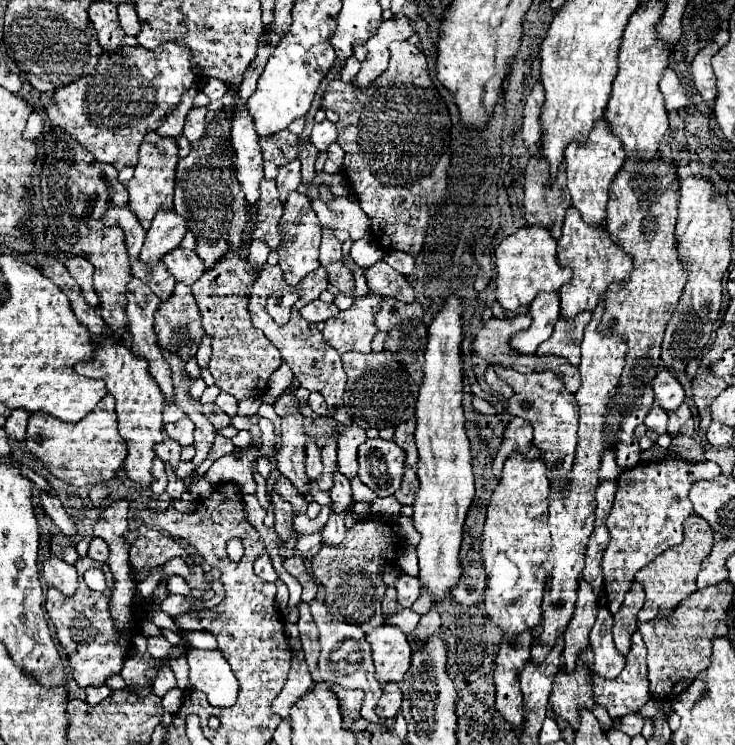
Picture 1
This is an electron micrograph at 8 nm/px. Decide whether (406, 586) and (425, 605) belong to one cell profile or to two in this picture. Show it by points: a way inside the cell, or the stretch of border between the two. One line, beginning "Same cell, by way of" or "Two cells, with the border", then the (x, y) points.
Two cells, with the border (412, 608), (412, 605), (420, 598), (421, 588)

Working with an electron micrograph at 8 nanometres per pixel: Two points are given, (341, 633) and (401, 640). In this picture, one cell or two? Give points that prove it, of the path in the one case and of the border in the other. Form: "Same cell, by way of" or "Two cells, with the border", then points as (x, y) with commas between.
Two cells, with the border (366, 633), (366, 641), (371, 645), (372, 659), (375, 667), (375, 678), (376, 681), (378, 681), (378, 683), (381, 684), (381, 686), (383, 686)

